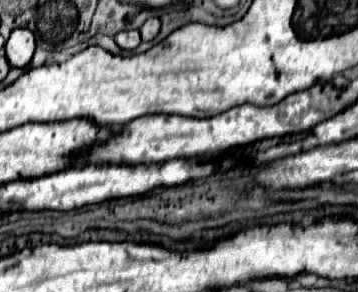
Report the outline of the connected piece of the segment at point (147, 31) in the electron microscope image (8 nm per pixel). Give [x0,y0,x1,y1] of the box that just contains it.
[141,18,161,40]

